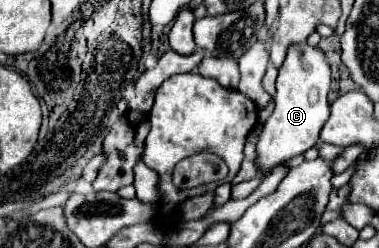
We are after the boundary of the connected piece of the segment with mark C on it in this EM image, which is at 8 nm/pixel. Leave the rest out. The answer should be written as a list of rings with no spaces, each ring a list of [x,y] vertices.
[[[309,44],[293,46],[283,66],[279,68],[275,108],[271,116],[265,120],[257,142],[255,168],[261,176],[267,176],[277,164],[307,152],[319,142],[319,132],[329,118],[329,102],[327,102],[329,90],[331,90],[331,68],[325,60],[325,54],[319,48],[311,48]]]

